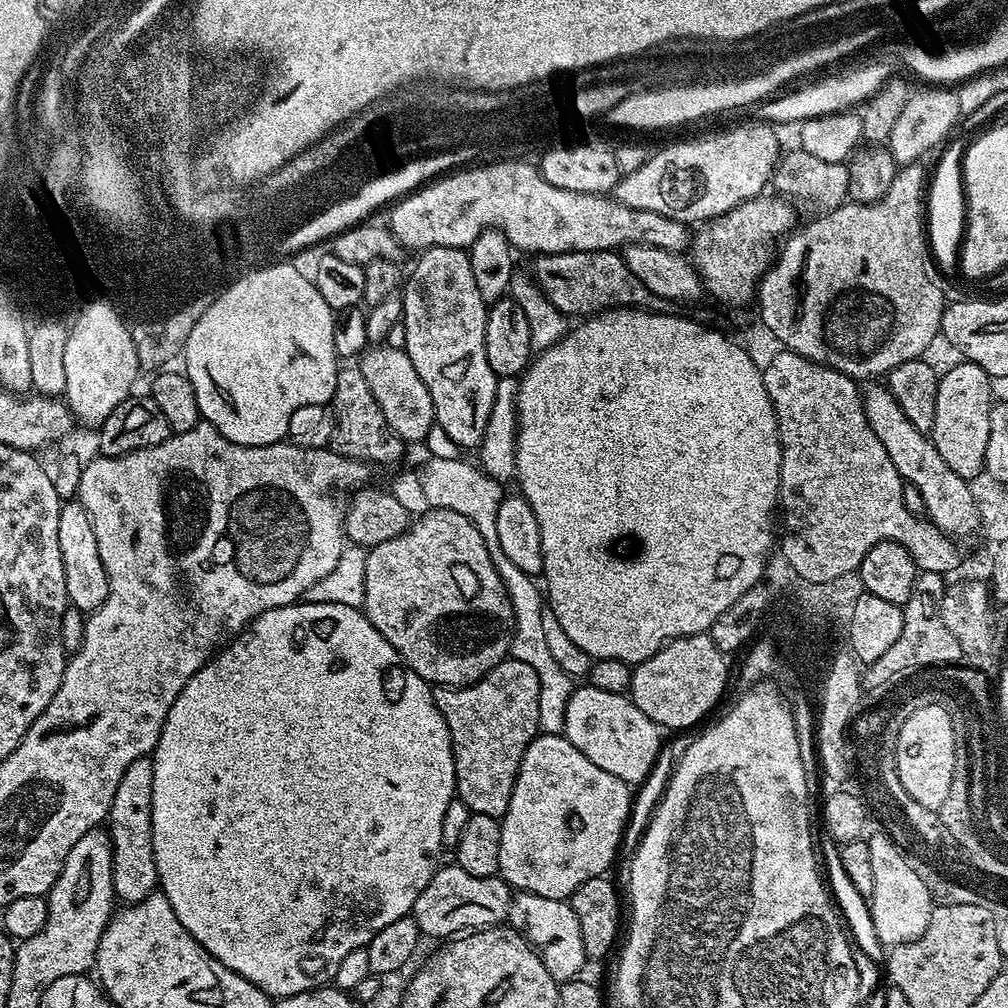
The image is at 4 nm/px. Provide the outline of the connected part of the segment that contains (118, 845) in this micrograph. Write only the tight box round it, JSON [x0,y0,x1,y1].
[106,755,157,905]

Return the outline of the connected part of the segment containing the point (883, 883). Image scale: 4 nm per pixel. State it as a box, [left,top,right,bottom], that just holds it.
[868,830,934,946]

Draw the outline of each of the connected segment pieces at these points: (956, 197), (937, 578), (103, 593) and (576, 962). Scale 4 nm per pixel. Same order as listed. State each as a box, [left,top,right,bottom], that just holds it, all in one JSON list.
[[926,139,967,274],[862,572,960,690],[58,499,110,614],[507,891,588,982]]

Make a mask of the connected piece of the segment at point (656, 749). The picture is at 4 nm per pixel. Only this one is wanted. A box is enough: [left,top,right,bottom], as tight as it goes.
[562,686,662,786]

